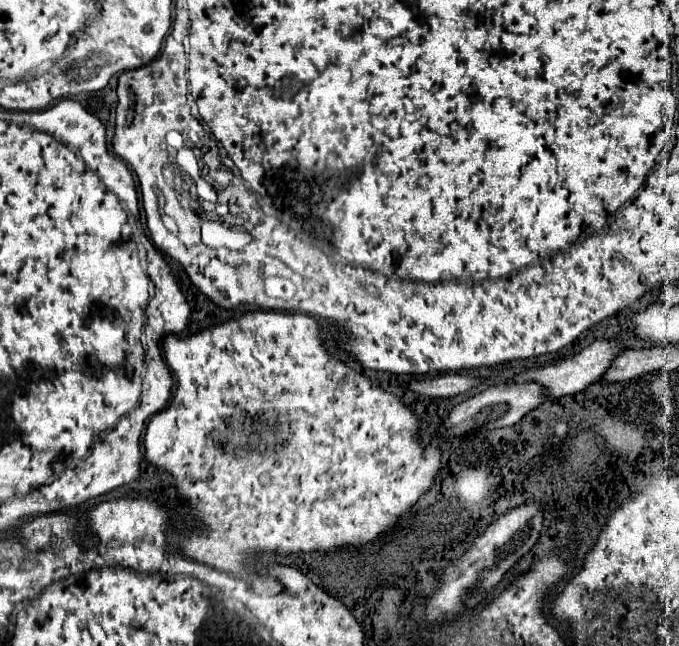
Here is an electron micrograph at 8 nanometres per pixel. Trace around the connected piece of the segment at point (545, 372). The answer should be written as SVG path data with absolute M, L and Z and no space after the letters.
M598 338L590 346L586 346L580 354L564 358L558 364L552 364L552 366L544 366L544 368L538 368L538 370L528 370L524 374L518 374L514 378L514 382L518 382L518 380L524 380L524 382L534 380L534 382L544 386L548 398L560 398L560 396L576 394L576 392L584 390L588 384L600 380L602 374L610 368L612 360L616 360L616 356L622 354L622 350L624 350L624 346L620 344L618 338Z

